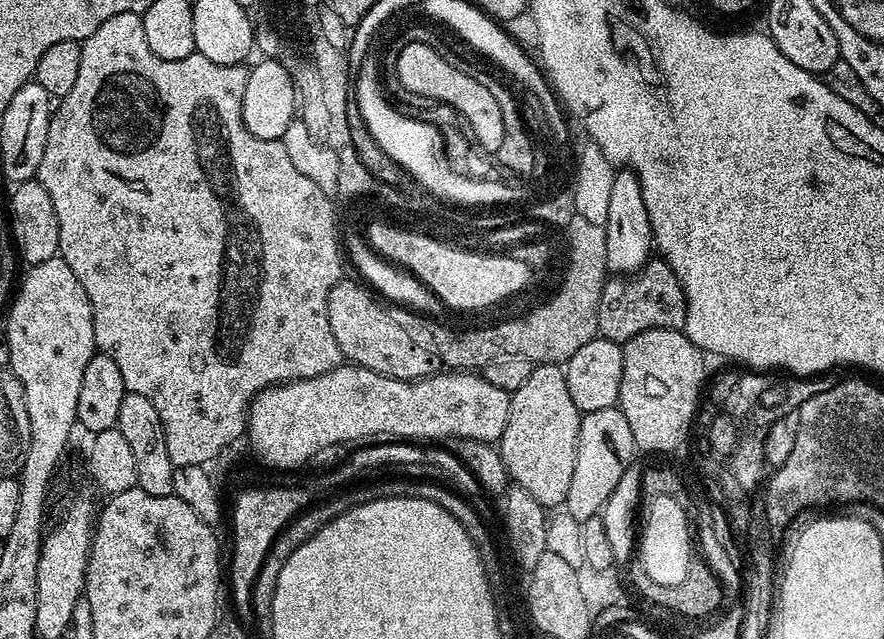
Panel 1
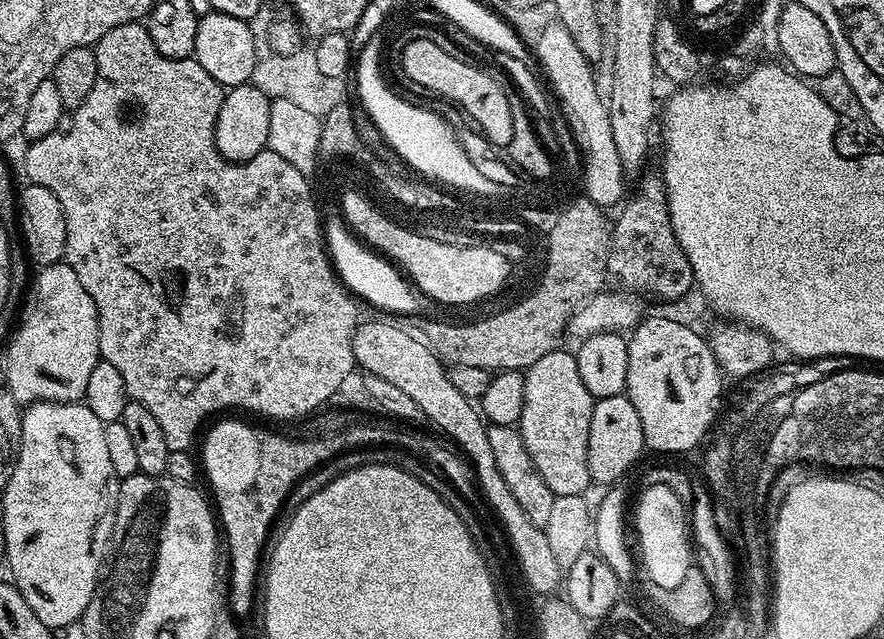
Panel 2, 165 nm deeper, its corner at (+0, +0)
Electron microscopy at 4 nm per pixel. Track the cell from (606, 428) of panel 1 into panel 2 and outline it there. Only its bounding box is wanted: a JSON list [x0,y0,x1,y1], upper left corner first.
[588,394,645,486]

